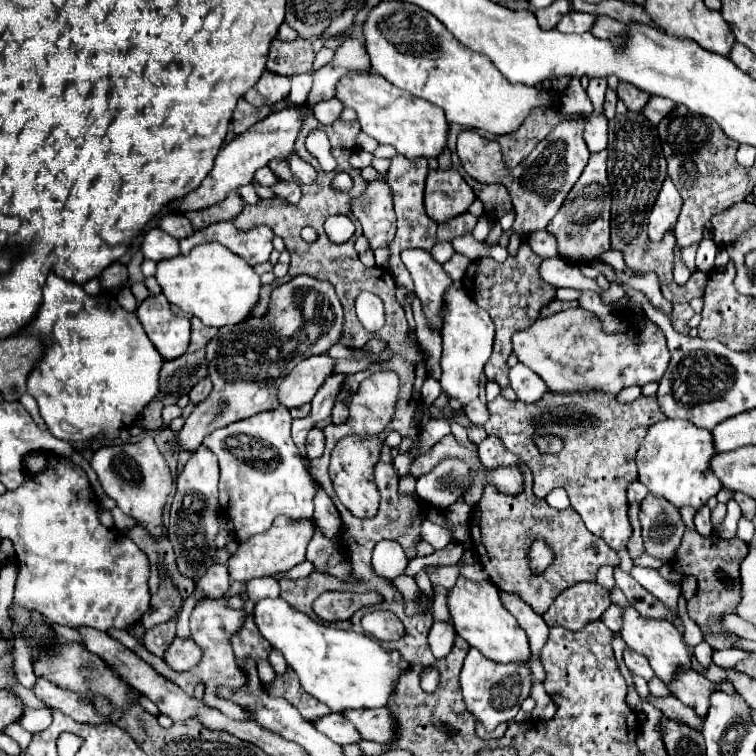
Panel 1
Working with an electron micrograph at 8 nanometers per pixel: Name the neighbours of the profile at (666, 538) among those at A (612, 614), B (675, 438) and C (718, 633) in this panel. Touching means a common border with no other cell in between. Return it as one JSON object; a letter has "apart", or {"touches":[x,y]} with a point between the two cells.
{"A":"apart","B":{"touches":[665,499]},"C":{"touches":[677,546]}}

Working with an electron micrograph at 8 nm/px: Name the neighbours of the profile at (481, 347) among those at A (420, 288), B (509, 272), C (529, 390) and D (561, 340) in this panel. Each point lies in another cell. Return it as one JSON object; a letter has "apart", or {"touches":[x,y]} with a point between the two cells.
{"A":{"touches":[441,310]},"B":{"touches":[494,334]},"C":"apart","D":"apart"}

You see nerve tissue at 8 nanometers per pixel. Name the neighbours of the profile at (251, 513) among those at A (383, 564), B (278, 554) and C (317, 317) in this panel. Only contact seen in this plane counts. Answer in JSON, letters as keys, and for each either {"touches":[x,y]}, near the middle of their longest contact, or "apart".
{"A":"apart","B":{"touches":[272,523]},"C":{"touches":[239,419]}}

